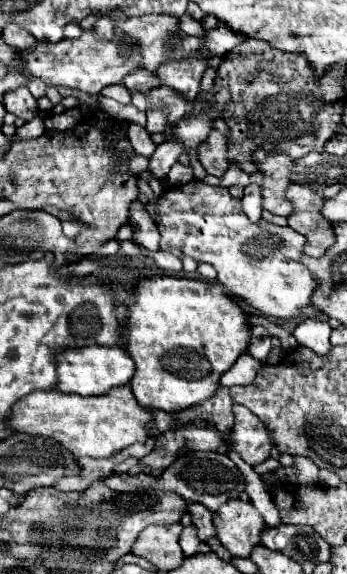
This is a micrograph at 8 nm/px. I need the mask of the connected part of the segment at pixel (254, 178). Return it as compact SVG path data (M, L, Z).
M232 166L232 168L228 168L228 170L224 172L224 176L220 178L220 184L218 184L218 186L222 186L222 188L230 188L230 186L234 186L234 184L238 184L238 186L258 184L258 186L260 186L260 182L262 182L260 172L254 172L254 174L244 174L238 166Z

